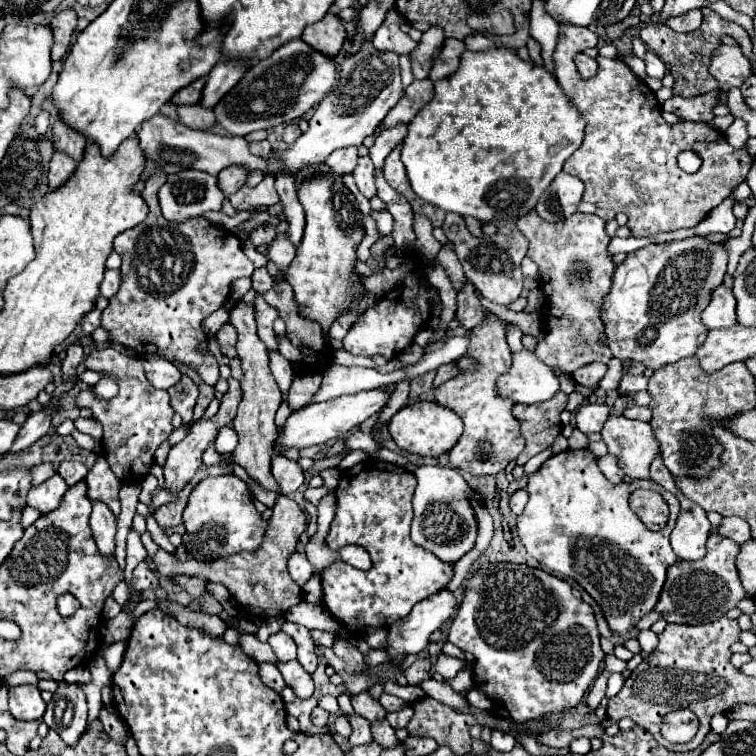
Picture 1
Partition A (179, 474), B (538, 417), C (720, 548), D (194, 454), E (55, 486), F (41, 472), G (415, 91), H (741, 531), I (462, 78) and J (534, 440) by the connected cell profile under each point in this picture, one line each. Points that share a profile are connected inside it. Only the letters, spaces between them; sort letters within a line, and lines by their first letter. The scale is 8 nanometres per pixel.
A D
B J
C
E
F
G
H
I

